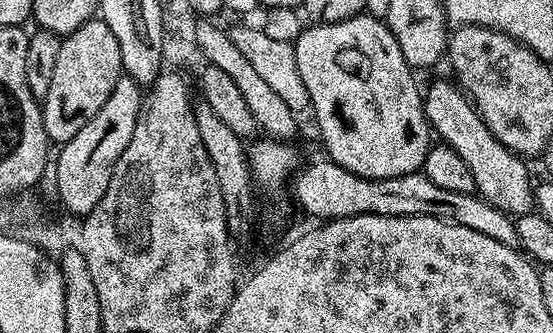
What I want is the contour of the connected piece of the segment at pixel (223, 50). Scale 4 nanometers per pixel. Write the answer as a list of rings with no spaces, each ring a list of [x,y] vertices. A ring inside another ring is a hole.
[[[201,18],[197,21],[195,35],[197,37],[197,46],[203,54],[206,63],[219,67],[224,70],[232,79],[235,86],[242,92],[243,98],[246,99],[247,106],[250,107],[251,114],[254,115],[258,127],[270,139],[282,142],[292,141],[297,132],[296,113],[290,110],[290,107],[283,101],[283,98],[272,90],[271,86],[252,68],[251,62],[248,61],[235,44],[232,35],[220,28],[212,19]]]

